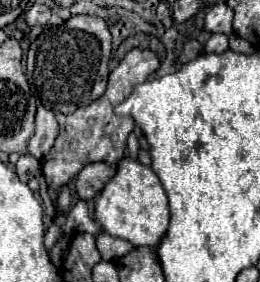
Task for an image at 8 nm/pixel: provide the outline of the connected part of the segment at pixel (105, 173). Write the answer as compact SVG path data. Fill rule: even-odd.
M88 163L82 167L82 171L76 175L76 195L80 199L94 199L108 179L114 175L114 167L106 163Z

